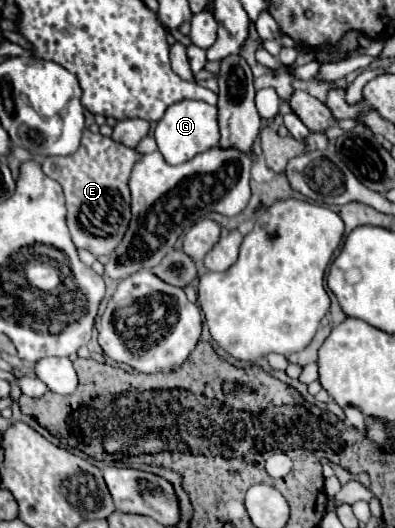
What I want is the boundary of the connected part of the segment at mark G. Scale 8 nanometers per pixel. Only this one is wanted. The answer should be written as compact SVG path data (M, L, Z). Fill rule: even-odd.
M183 99L167 109L163 119L155 127L155 141L159 151L163 153L165 161L169 165L179 165L189 159L193 159L197 153L203 153L211 147L217 147L221 139L219 133L219 119L217 119L217 107L209 105L205 101L191 101Z

